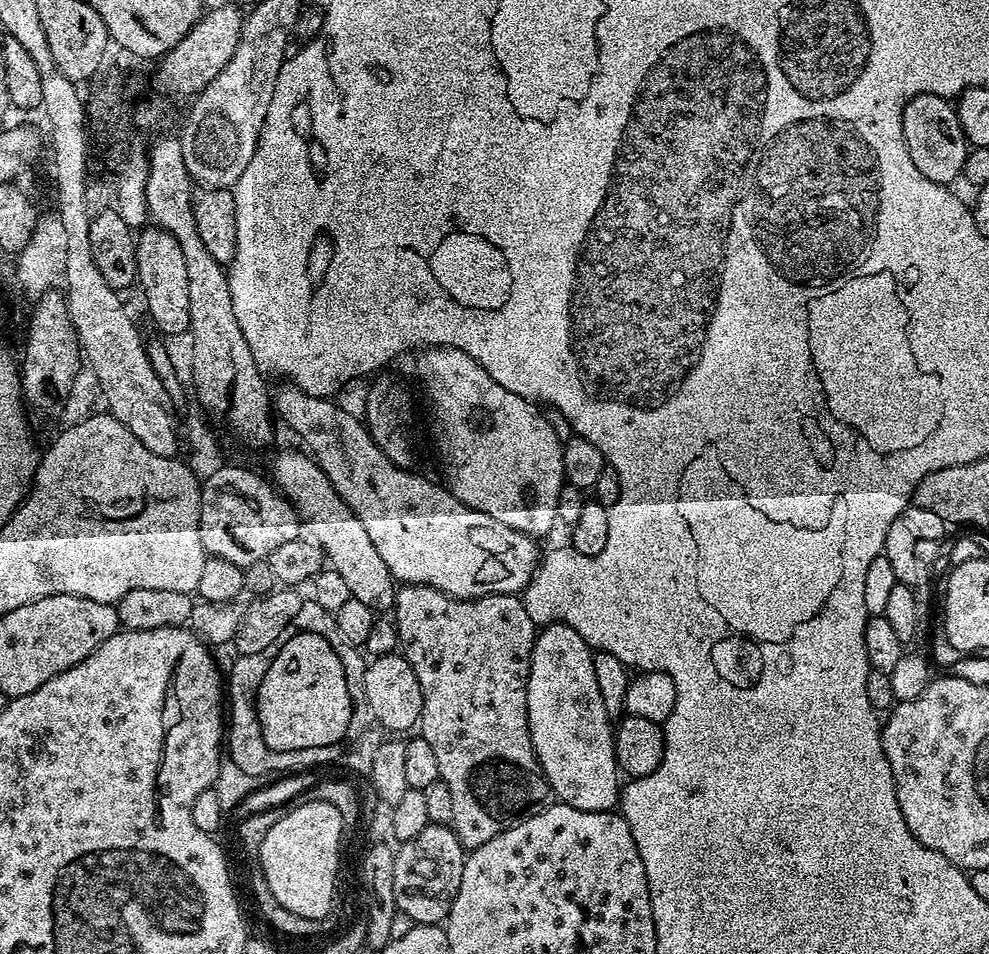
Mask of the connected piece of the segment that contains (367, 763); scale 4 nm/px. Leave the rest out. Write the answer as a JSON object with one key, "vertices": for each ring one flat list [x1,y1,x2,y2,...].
{"vertices":[[306,598,300,610,289,626,282,632,281,637,274,642,276,648,282,648,286,642,297,636,298,633,318,633,320,637,326,639,330,643,331,649,338,656,338,660,342,662,342,670,346,679,346,690,351,696,352,712,349,733,352,733,353,748,356,752,352,753,350,758,350,766,352,769,360,772,360,775,367,775,370,766,373,765,373,754,378,750,378,746,386,738,386,733,378,718,374,715,374,710,370,707,370,702,367,701,366,695,366,670,368,669,367,657,363,651,350,642,350,638,338,627,335,613,323,609,318,602,314,602,311,598]]}

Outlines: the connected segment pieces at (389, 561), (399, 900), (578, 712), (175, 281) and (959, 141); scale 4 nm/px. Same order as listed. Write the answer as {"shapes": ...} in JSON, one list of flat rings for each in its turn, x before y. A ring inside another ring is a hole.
{"shapes":[[[296,384,281,385,274,392,275,415,300,436,305,444,301,445,354,510,393,580,430,586,456,600,523,593,542,559,533,537,524,532,521,536,476,536,480,512,458,502,443,483,431,484,416,470,396,467,382,454,361,417,346,414,335,399,311,396],[468,516,472,516,472,536,468,536]],[[429,823,418,838,403,841,396,849,394,858,394,898,396,907,408,915,413,924,440,924,447,921,454,906,454,898,462,886,462,870,466,849,456,836,456,831,446,824]],[[553,622,537,631,530,658,526,694,528,725,532,748,536,751,544,777,552,788,552,796,559,803,574,806,574,810,611,812,619,805,622,779,620,780,621,773,616,762,614,720,609,716,606,705,602,702,602,694,598,691,593,655,593,649,589,648,582,634,578,634,578,630,569,624]],[[148,226,136,236,136,284,146,294,147,315,156,323,157,333,170,338,188,332,190,282,186,279,186,258,182,258,182,248,166,230]],[[934,94,916,96,904,107,902,132,906,138,906,150,910,150,910,158,914,158,914,166,918,166,930,182,952,186,956,179,961,179,970,155,970,145,949,97]]]}

